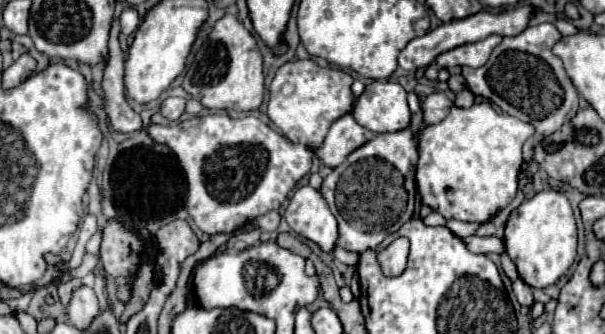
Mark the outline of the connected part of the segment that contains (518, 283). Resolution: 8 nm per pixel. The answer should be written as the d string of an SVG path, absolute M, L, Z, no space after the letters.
M518 278L518 280L514 280L512 290L514 290L514 294L516 294L516 298L518 298L518 302L520 302L522 306L528 306L528 308L530 308L530 306L534 304L532 288L528 288L528 284L524 284L520 278Z

